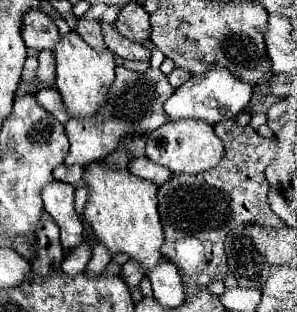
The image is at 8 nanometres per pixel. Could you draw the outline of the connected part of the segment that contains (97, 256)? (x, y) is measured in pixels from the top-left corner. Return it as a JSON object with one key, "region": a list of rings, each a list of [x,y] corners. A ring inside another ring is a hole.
{"region":[[[96,242],[96,244],[94,244],[94,252],[92,252],[92,260],[88,262],[86,272],[88,272],[88,274],[98,274],[98,272],[102,272],[102,270],[108,266],[110,258],[112,258],[112,254],[108,254],[108,248],[106,248],[104,244]]]}

